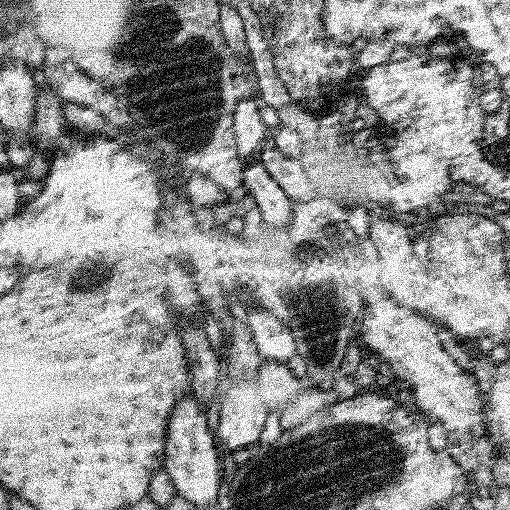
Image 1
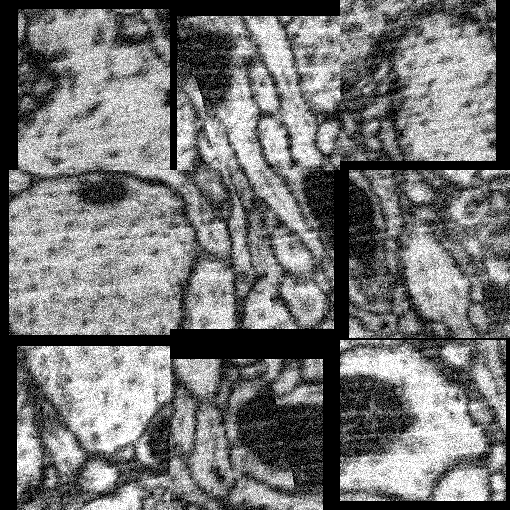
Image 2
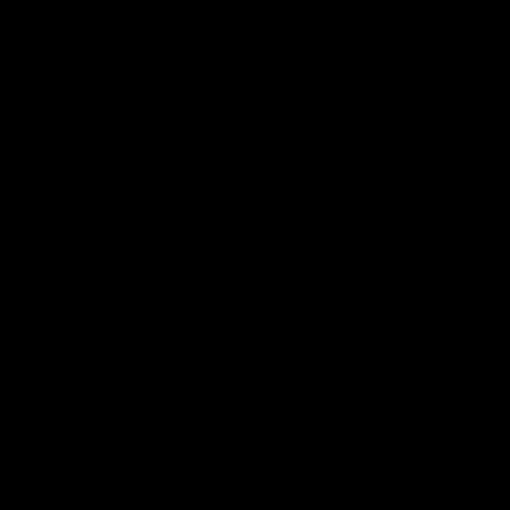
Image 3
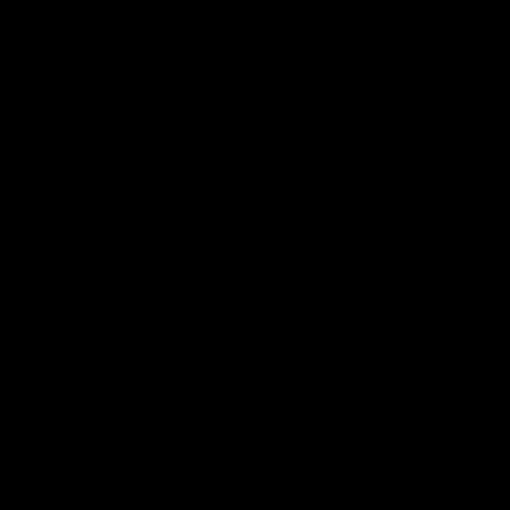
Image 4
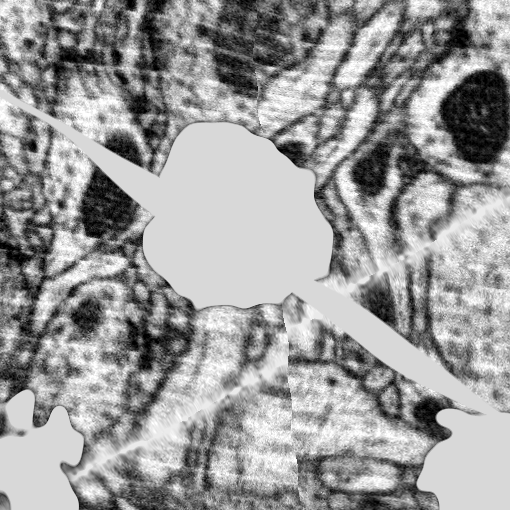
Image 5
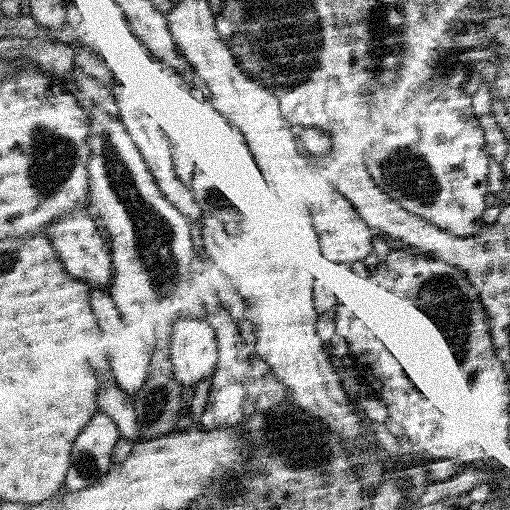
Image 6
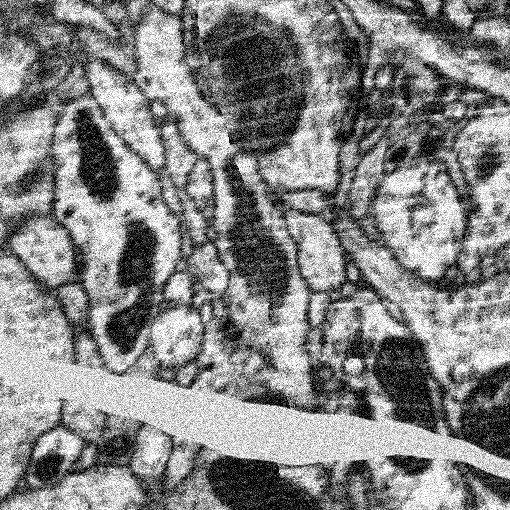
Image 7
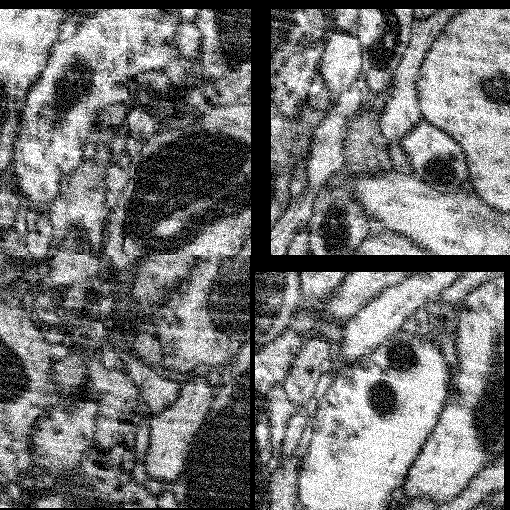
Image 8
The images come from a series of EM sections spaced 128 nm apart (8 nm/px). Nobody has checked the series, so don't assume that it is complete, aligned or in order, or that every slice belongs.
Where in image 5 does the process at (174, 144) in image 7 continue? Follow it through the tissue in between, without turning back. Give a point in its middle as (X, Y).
(334, 115)

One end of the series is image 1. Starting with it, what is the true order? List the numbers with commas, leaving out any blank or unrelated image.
1, 2, 5, 6, 7, 8

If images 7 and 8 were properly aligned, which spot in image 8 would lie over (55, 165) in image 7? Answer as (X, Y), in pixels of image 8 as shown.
(425, 406)

